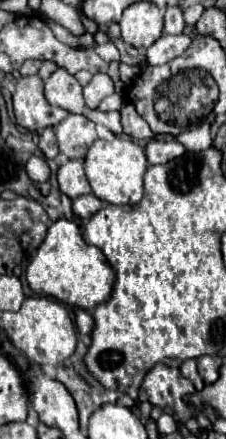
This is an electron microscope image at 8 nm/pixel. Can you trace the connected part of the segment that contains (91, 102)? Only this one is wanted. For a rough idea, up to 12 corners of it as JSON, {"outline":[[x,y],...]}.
{"outline":[[94,74],[84,86],[88,108],[98,108],[100,100],[114,92],[108,74]]}

